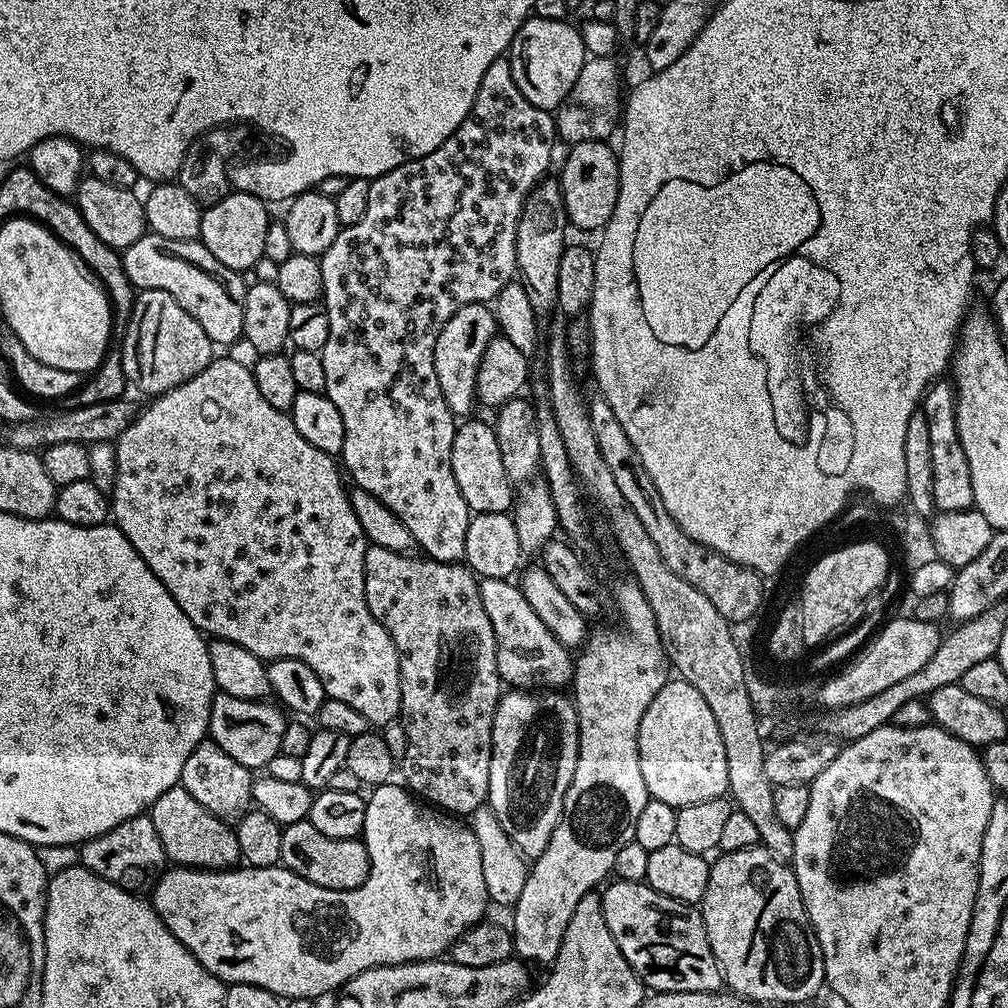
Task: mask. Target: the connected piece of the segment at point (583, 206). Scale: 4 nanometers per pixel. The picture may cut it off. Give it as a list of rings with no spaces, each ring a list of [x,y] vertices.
[[[583,140],[567,149],[568,157],[560,168],[558,179],[568,223],[584,232],[602,230],[614,214],[620,189],[620,158],[615,147],[602,140]]]

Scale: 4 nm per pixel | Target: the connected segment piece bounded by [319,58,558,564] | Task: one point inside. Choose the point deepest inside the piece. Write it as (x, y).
(440, 232)

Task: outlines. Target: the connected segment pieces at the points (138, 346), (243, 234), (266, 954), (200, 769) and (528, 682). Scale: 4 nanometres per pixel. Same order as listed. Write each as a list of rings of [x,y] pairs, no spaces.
[[[166,290],[137,291],[134,310],[130,314],[127,330],[122,334],[122,366],[133,389],[149,392],[155,398],[162,392],[169,392],[182,382],[194,378],[214,358],[212,340],[202,330],[193,316],[186,314],[182,306]]]
[[[235,190],[229,191],[228,196],[222,198],[222,202],[209,204],[201,211],[202,226],[200,227],[199,241],[206,246],[206,250],[210,250],[210,254],[214,254],[214,258],[218,258],[218,262],[222,262],[222,266],[230,266],[230,270],[241,274],[247,273],[247,268],[252,268],[256,263],[261,263],[264,260],[266,230],[270,223],[268,208],[269,205],[254,194]]]
[[[380,782],[375,785],[372,793],[366,796],[366,822],[362,839],[368,857],[370,858],[370,870],[366,882],[354,890],[330,890],[326,886],[314,886],[314,882],[306,882],[298,874],[294,874],[289,868],[277,866],[275,868],[250,868],[236,866],[231,870],[205,870],[202,868],[190,868],[187,866],[172,866],[161,872],[159,880],[150,889],[150,903],[153,910],[162,918],[166,930],[202,962],[210,974],[214,974],[225,985],[249,984],[258,986],[267,992],[273,992],[285,1001],[298,998],[324,998],[327,992],[343,989],[362,970],[370,970],[378,966],[390,966],[391,964],[405,964],[406,962],[418,962],[419,960],[435,960],[443,957],[451,949],[452,944],[468,928],[474,927],[485,919],[484,911],[490,908],[488,891],[486,890],[486,878],[482,878],[482,850],[476,841],[476,835],[471,827],[463,819],[449,814],[435,806],[429,806],[421,802],[407,787],[396,782]]]
[[[206,738],[194,748],[186,760],[180,775],[181,787],[184,787],[199,804],[216,817],[225,822],[235,822],[251,811],[252,808],[252,781],[251,769],[242,766],[230,758],[217,743]]]
[[[483,578],[480,580],[480,597],[482,598],[482,610],[486,610],[486,618],[490,618],[490,626],[494,626],[496,661],[501,681],[516,690],[563,689],[571,681],[574,671],[573,653],[564,648],[558,642],[558,638],[550,634],[550,630],[546,630],[542,618],[538,618],[538,614],[534,614],[534,609],[530,607],[530,602],[526,602],[519,583],[511,579]]]

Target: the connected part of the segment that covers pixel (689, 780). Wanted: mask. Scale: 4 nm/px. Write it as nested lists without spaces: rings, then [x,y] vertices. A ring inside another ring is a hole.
[[[669,679],[668,684],[662,686],[658,694],[654,694],[654,702],[646,706],[646,714],[642,714],[638,730],[638,754],[642,766],[642,778],[646,782],[649,797],[658,802],[666,802],[672,808],[685,808],[694,802],[719,800],[729,791],[726,749],[722,744],[722,736],[713,711],[707,706],[702,694],[686,680]]]

